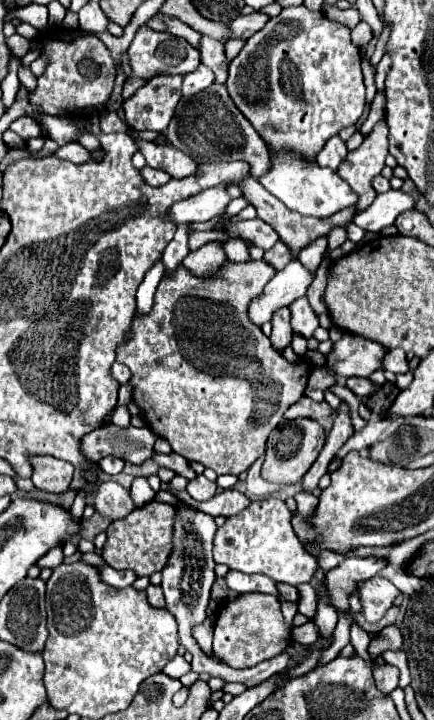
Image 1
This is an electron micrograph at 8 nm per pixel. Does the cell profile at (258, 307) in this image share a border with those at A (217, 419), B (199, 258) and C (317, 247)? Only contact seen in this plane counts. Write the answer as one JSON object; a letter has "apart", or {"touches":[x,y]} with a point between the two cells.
{"A":{"touches":[254,299]},"B":"apart","C":{"touches":[305,265]}}

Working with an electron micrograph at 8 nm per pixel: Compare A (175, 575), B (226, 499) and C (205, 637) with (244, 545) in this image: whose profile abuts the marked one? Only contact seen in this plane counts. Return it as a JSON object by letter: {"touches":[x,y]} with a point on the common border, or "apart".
{"A":{"touches":[214,546]},"B":{"touches":[239,512]},"C":"apart"}

